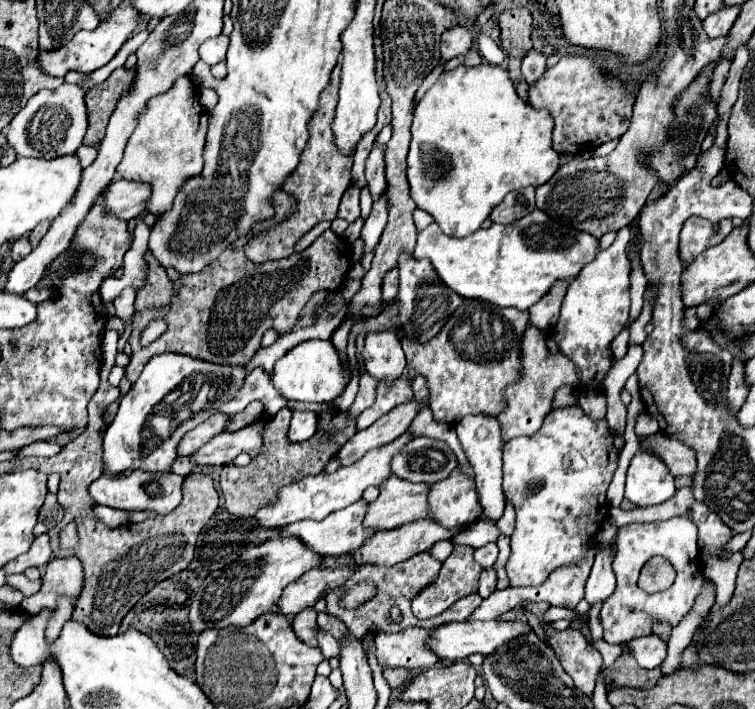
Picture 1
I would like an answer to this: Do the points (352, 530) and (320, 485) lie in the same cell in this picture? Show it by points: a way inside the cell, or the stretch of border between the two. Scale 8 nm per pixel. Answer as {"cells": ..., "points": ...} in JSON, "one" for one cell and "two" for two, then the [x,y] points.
{"cells":"two","points":[[284,527],[303,520],[323,521],[330,516],[330,513],[348,508],[350,505],[360,501],[360,499],[363,499]]}

